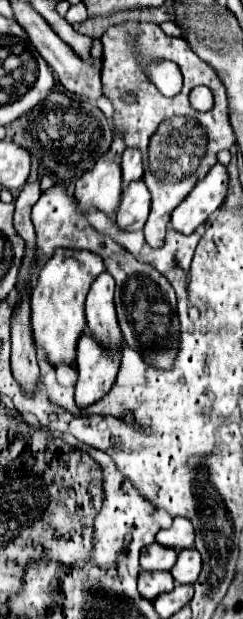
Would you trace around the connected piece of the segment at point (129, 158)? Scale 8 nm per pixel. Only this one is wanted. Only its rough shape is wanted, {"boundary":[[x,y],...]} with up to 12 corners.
{"boundary":[[126,148],[122,154],[122,180],[140,180],[142,152]]}

